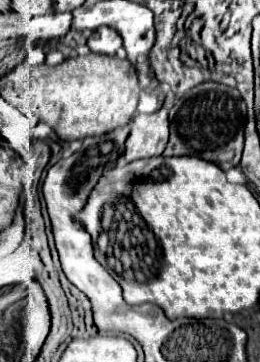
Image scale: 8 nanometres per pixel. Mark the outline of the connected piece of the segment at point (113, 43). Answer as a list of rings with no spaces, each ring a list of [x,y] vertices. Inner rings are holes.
[[[101,26],[101,28],[97,28],[97,30],[89,36],[87,46],[91,48],[91,52],[113,56],[113,54],[121,48],[121,36],[119,36],[113,28]]]

